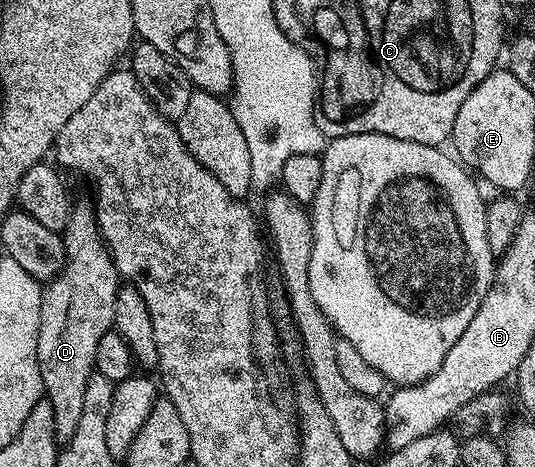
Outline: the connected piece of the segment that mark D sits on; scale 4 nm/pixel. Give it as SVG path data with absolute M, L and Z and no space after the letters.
M77 204L72 210L64 239L64 267L42 289L38 327L38 367L44 384L44 397L54 407L56 440L66 443L78 431L86 383L96 367L96 352L102 335L113 328L114 299L122 278L116 272L108 246L100 236L96 215L91 208Z

